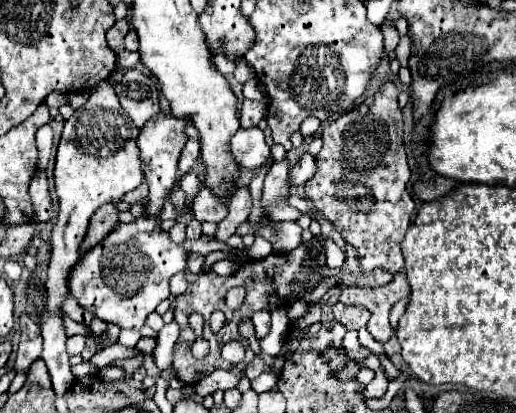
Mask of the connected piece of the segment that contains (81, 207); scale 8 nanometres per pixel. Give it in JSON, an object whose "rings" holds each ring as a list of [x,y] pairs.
{"rings":[[[109,81],[97,83],[95,91],[83,107],[79,107],[67,121],[57,147],[55,163],[55,191],[59,197],[59,219],[53,225],[51,235],[51,263],[47,273],[47,305],[41,313],[41,333],[43,333],[43,351],[41,359],[49,369],[53,379],[53,389],[57,395],[65,395],[73,385],[69,355],[65,351],[65,325],[61,305],[69,295],[69,273],[77,265],[79,255],[77,247],[85,237],[89,219],[97,207],[105,203],[117,203],[121,197],[137,189],[145,177],[141,171],[141,161],[137,155],[137,137],[139,129],[129,119],[129,115],[119,105],[115,89]]]}

